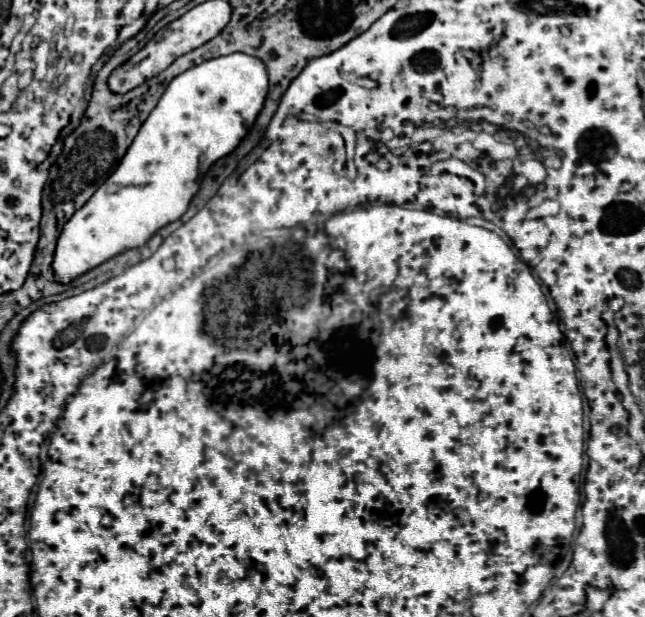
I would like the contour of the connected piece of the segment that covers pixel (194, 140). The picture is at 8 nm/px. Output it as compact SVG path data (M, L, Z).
M246 53L208 59L172 79L120 167L64 225L52 265L56 279L70 283L110 257L142 247L160 227L180 219L198 191L204 169L238 147L254 125L266 93L266 65Z

